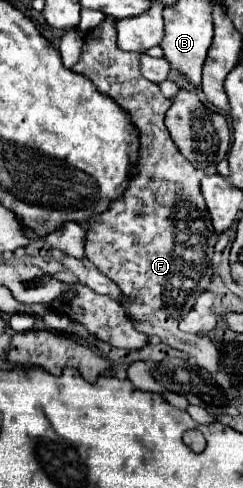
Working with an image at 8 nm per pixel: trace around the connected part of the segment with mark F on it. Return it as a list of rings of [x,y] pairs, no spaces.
[[[106,16],[100,26],[84,36],[82,56],[72,70],[90,78],[98,92],[116,100],[132,116],[140,130],[140,160],[124,196],[114,200],[104,214],[90,220],[86,258],[120,286],[128,298],[124,310],[136,330],[156,334],[164,344],[186,352],[200,368],[216,374],[220,370],[216,344],[208,336],[180,332],[178,324],[212,278],[212,256],[218,238],[200,194],[200,176],[180,154],[164,126],[170,100],[140,74],[140,54],[118,48],[115,20]]]

